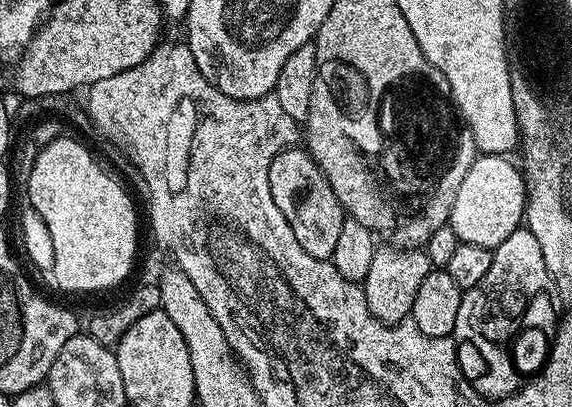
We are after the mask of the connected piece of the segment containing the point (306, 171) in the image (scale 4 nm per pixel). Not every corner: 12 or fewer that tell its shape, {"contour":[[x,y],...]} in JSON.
{"contour":[[306,148],[269,163],[273,203],[313,259],[330,261],[345,214]]}

